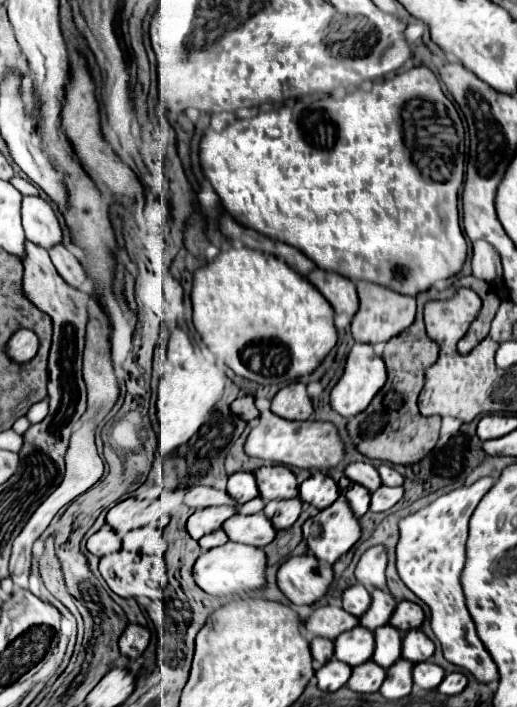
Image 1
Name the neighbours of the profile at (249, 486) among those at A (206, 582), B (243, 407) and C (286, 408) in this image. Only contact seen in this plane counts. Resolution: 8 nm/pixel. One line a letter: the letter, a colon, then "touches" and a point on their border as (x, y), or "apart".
A: apart
B: apart
C: apart

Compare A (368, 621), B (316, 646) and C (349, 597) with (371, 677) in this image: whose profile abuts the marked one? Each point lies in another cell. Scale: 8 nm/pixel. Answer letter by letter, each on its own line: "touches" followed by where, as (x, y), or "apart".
A: apart
B: apart
C: apart

